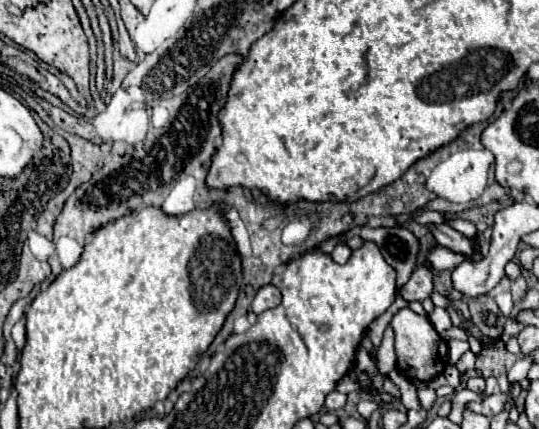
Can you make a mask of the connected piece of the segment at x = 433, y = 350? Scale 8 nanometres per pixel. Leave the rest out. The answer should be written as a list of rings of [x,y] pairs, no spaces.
[[[401,308],[393,320],[391,328],[395,330],[395,352],[397,352],[397,370],[409,380],[431,380],[441,374],[447,366],[447,342],[435,332],[427,316],[415,314],[411,308]]]

